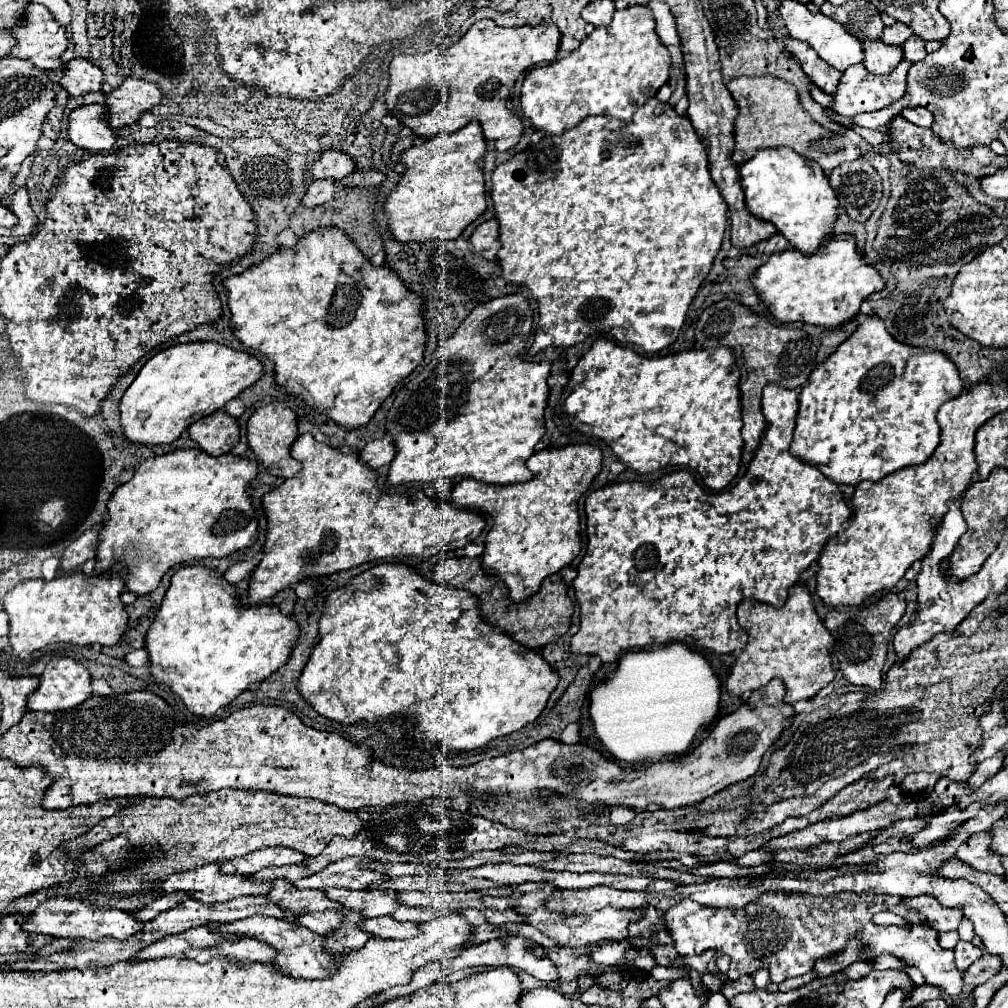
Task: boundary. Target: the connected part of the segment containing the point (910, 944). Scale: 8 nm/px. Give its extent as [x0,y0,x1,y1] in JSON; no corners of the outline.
[666,893,962,997]

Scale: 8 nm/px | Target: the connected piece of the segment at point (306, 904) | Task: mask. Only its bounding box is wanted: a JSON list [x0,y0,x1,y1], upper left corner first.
[266,877,344,915]

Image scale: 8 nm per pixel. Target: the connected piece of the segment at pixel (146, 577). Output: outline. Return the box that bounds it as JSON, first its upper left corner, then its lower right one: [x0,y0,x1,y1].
[94,449,258,595]

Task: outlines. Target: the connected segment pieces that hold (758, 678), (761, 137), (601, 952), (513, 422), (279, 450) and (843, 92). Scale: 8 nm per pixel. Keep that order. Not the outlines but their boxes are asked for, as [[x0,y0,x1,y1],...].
[[726,585,837,705],[726,77,862,173],[592,941,628,965],[386,295,550,485],[246,403,300,479],[830,61,912,117]]

